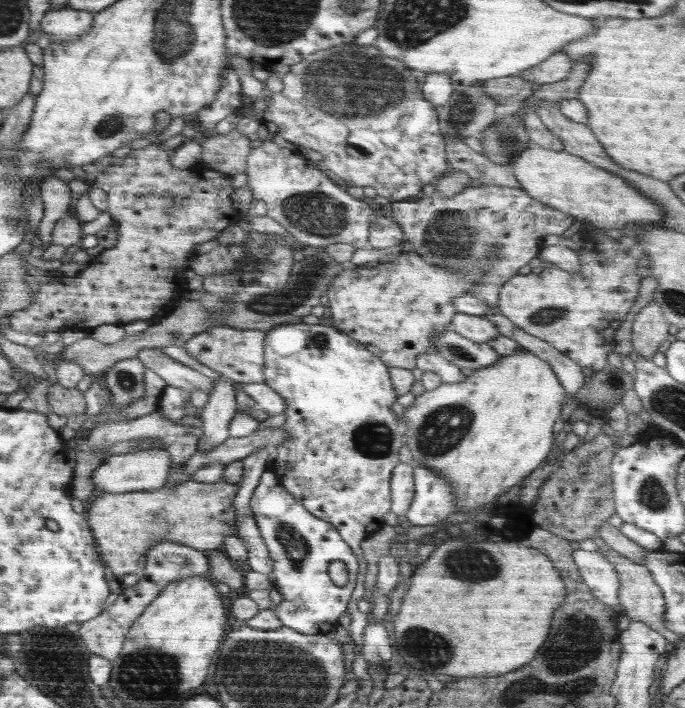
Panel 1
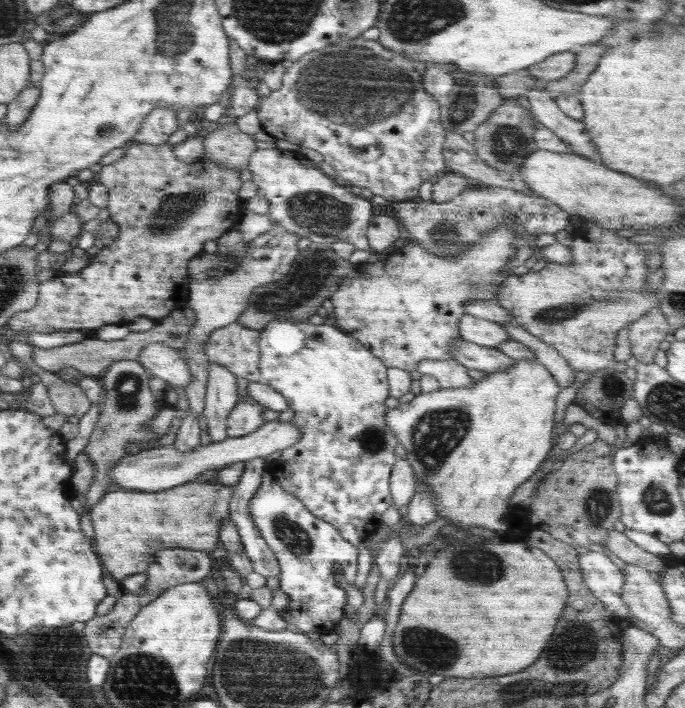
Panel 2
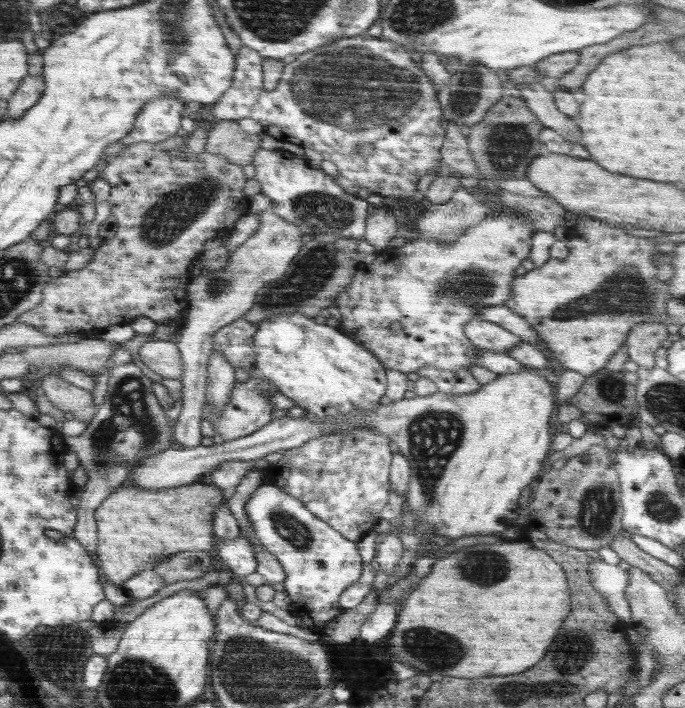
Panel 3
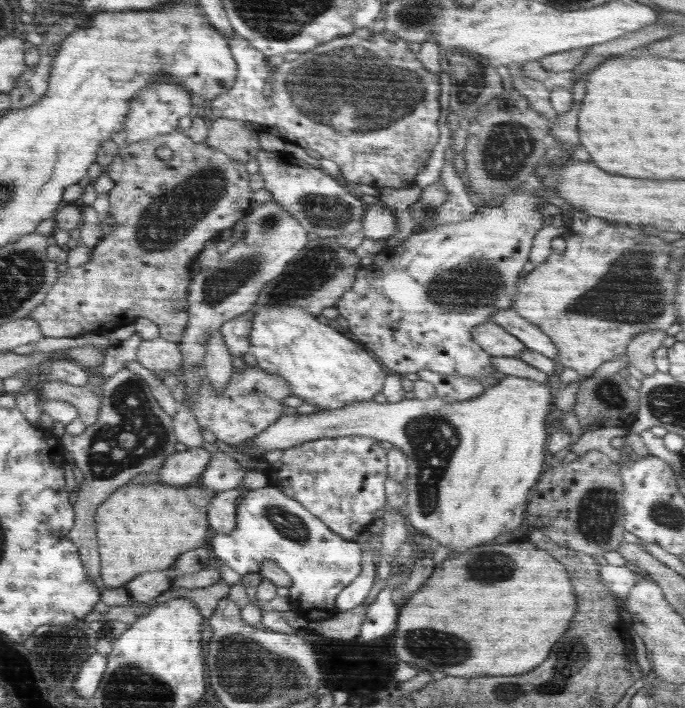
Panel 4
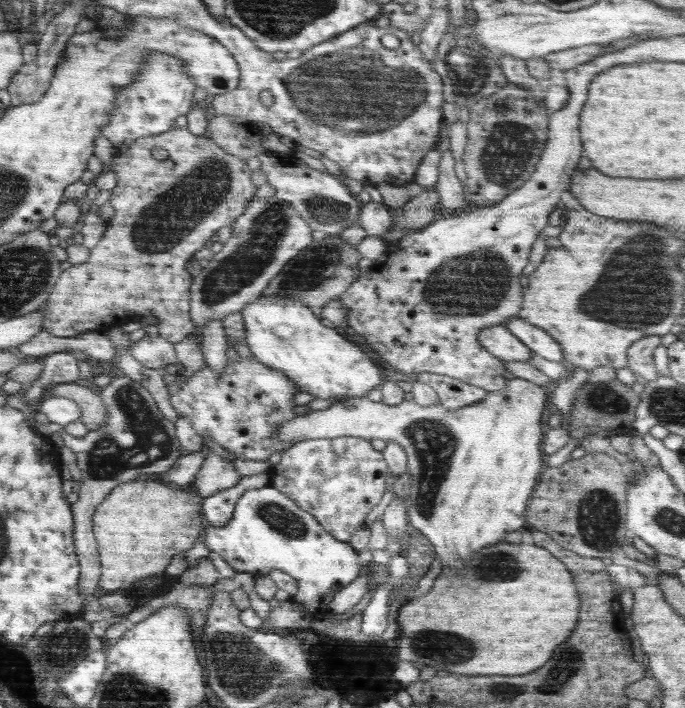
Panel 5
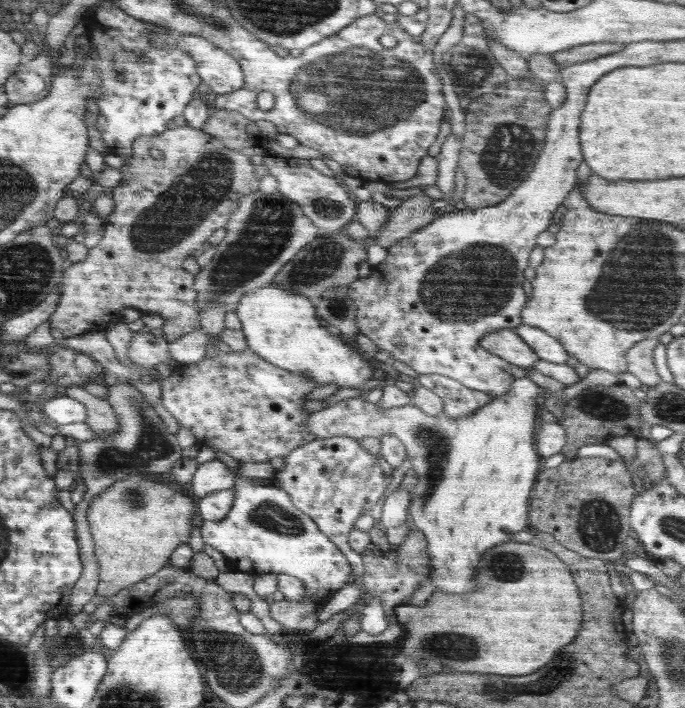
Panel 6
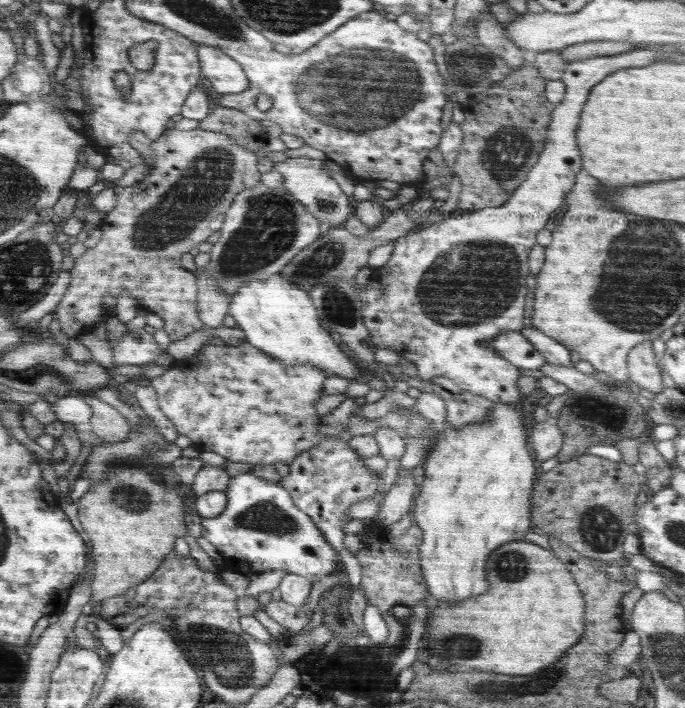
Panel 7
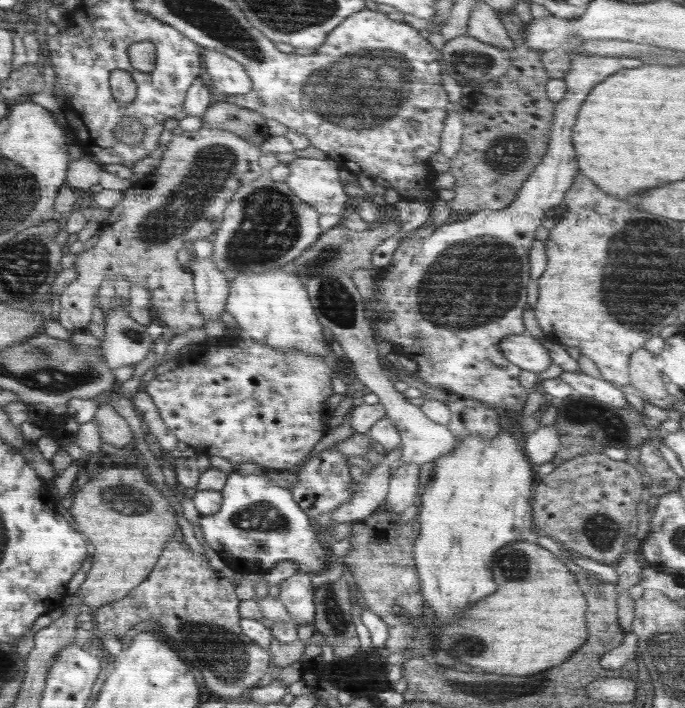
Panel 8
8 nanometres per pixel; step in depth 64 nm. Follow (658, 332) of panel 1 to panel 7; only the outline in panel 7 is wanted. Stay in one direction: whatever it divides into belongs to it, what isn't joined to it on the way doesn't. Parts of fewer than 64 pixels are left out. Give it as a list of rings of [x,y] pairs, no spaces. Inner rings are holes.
[[[646,340],[634,346],[627,356],[627,371],[632,382],[636,382],[643,393],[658,394],[664,390],[662,374],[657,364],[657,356],[652,350],[653,340]]]

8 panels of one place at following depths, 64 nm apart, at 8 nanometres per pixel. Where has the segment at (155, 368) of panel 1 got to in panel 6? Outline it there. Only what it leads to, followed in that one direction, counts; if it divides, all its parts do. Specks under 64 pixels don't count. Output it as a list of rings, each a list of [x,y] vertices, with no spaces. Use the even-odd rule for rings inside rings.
[[[136,331],[128,344],[128,358],[136,365],[154,368],[172,356],[168,352],[168,341],[159,340],[152,333]]]

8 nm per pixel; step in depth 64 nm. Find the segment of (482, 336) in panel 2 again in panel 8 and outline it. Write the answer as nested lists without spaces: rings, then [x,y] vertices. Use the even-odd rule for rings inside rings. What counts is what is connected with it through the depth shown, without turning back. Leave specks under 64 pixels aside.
[[[512,334],[500,342],[500,350],[512,364],[524,370],[542,372],[552,366],[548,349],[530,335]]]

